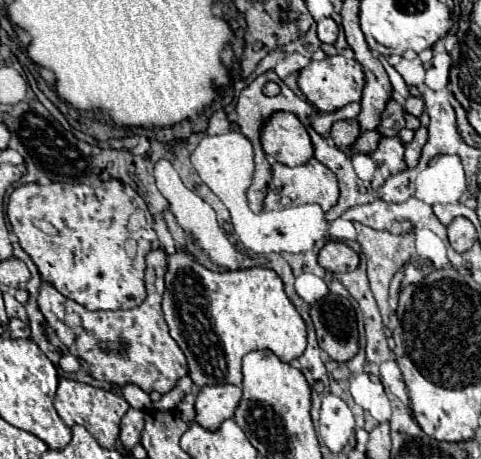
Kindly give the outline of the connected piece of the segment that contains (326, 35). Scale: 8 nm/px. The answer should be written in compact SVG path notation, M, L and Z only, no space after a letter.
M331 17L319 21L317 23L317 35L319 35L321 43L331 43L333 45L337 41L337 23Z

